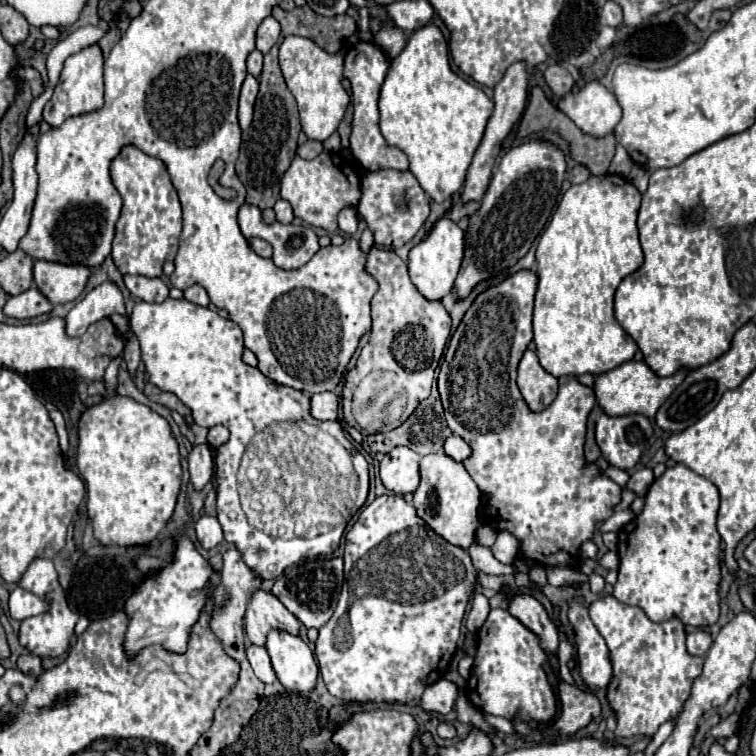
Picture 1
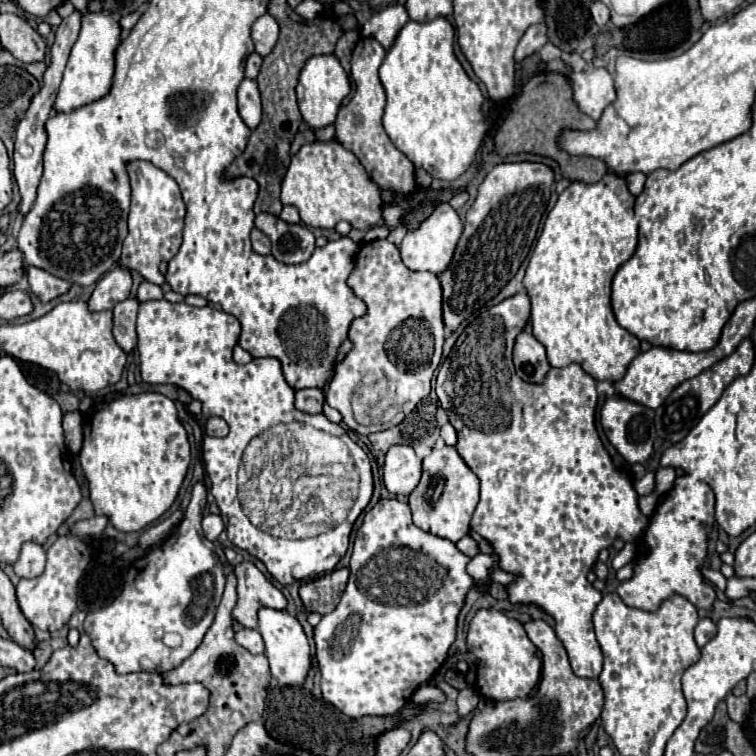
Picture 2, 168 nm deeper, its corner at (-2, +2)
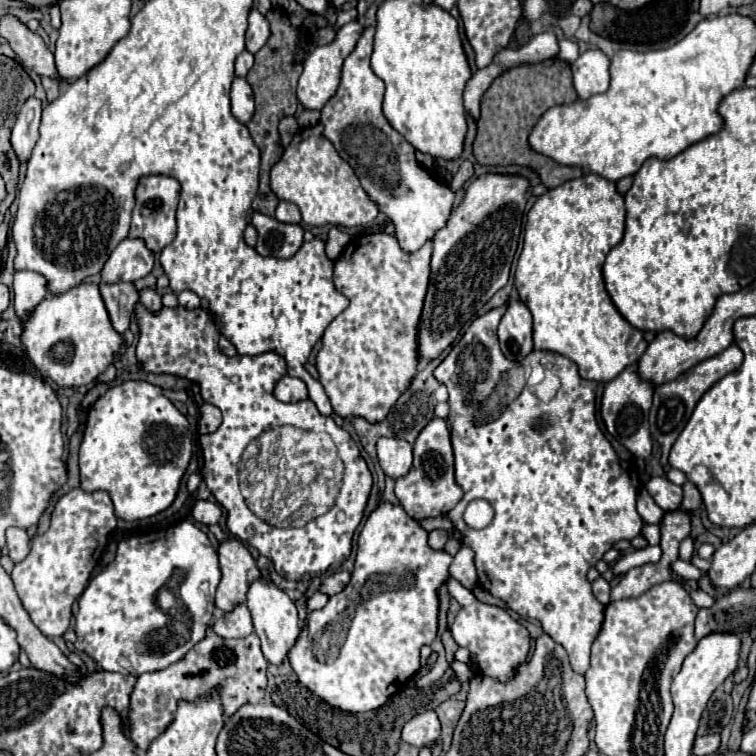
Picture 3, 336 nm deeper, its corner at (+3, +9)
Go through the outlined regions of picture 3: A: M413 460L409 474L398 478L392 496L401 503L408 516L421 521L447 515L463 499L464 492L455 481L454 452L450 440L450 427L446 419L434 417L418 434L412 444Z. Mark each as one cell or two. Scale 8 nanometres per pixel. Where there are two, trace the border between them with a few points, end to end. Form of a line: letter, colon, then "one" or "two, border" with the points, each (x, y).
A: one

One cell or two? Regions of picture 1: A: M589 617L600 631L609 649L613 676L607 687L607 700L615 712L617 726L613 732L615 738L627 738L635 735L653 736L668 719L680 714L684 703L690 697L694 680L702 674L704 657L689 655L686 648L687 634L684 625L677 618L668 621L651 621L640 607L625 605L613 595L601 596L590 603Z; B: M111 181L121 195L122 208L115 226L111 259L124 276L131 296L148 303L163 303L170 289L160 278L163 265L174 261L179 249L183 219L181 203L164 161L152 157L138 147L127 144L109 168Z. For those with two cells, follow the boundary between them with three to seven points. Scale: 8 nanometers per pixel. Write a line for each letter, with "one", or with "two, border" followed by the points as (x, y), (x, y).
A: one
B: two, border (123, 274), (140, 274), (144, 277), (159, 278)

